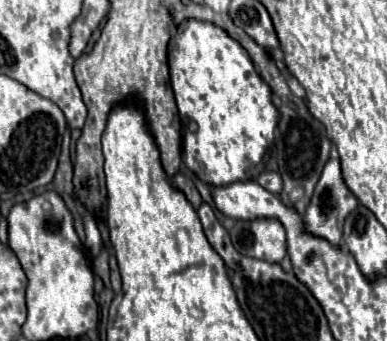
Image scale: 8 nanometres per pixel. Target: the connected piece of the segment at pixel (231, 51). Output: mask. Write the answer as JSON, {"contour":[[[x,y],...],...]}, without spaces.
{"contour":[[[189,19],[181,23],[179,33],[169,43],[169,67],[171,67],[171,87],[175,91],[183,127],[185,167],[193,171],[201,181],[217,187],[241,179],[257,179],[257,175],[263,171],[265,151],[273,145],[275,139],[279,111],[273,105],[271,87],[257,75],[247,51],[221,27]]]}

